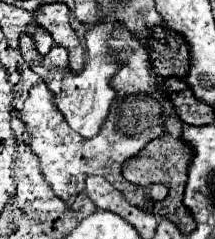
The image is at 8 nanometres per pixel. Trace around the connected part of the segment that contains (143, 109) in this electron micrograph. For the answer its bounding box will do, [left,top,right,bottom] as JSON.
[21,29,177,205]

